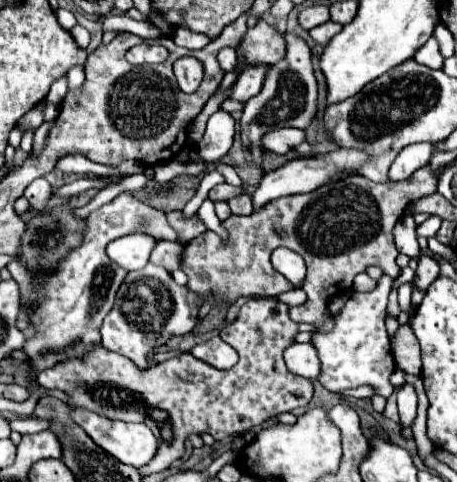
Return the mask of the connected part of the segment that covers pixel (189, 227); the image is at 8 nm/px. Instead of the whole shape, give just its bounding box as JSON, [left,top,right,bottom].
[166,211,206,245]

